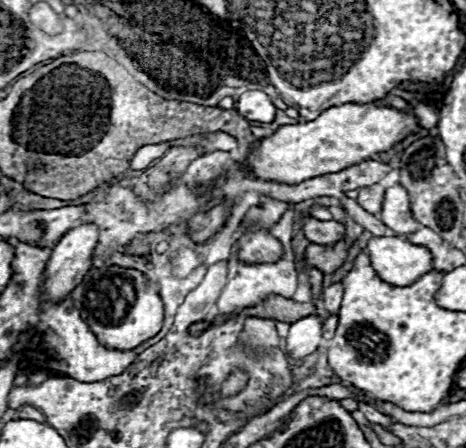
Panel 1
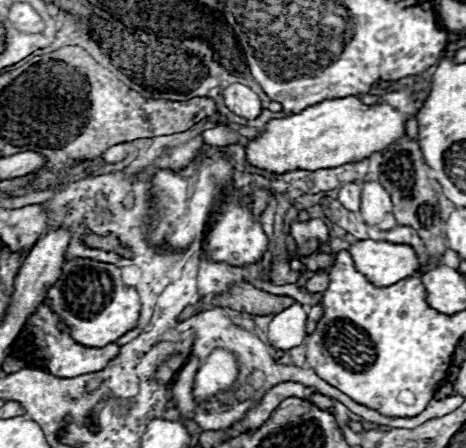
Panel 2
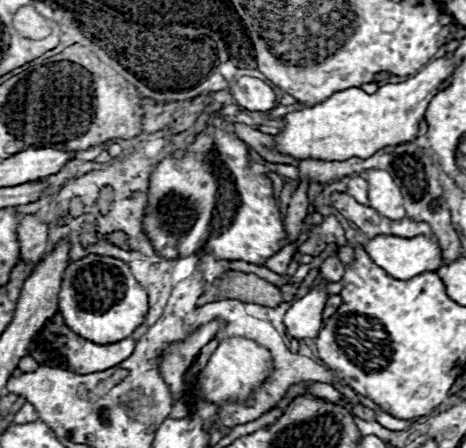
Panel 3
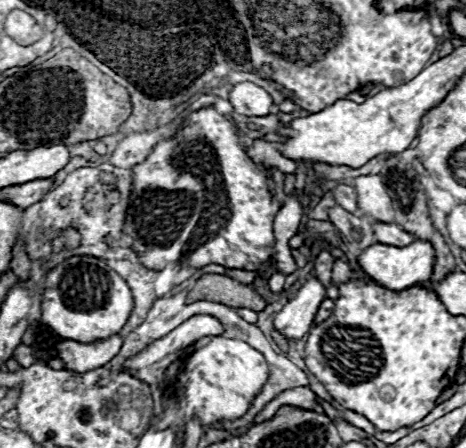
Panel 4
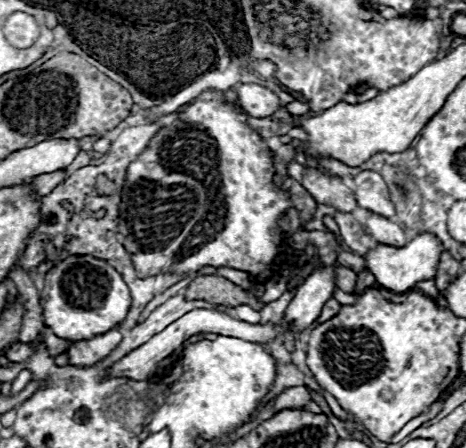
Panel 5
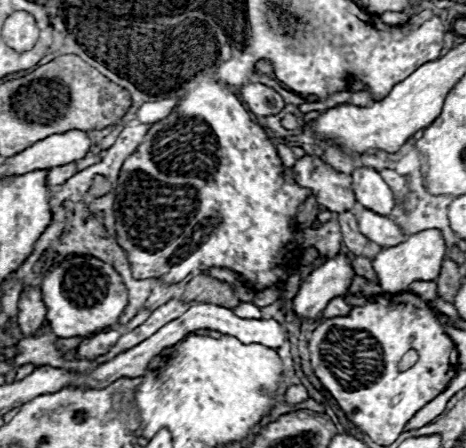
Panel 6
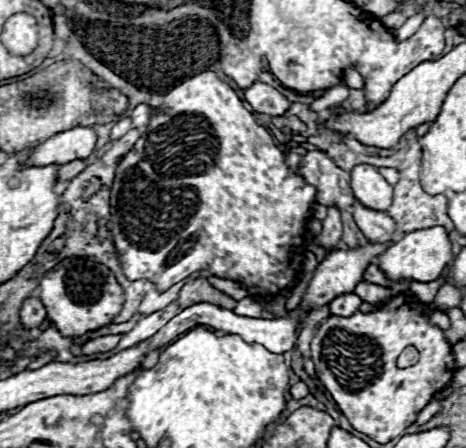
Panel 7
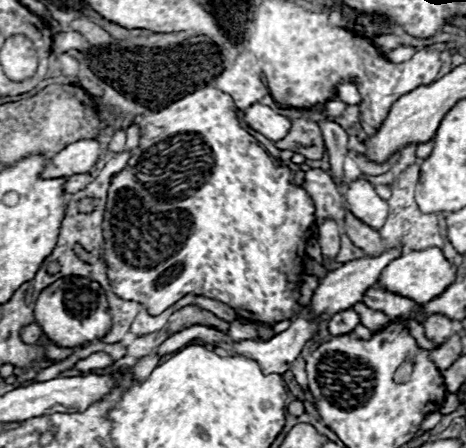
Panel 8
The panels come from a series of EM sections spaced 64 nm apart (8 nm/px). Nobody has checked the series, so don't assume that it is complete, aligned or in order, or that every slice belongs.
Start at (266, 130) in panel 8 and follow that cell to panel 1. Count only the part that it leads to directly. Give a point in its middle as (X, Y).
(254, 106)

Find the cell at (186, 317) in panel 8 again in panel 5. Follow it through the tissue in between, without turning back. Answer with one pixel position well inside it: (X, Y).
(210, 288)

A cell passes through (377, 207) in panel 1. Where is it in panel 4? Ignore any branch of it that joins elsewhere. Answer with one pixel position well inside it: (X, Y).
(345, 196)

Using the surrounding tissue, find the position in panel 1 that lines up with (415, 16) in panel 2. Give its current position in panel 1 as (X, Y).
(434, 19)

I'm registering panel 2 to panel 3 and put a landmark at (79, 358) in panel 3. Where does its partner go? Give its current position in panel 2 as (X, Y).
(65, 359)

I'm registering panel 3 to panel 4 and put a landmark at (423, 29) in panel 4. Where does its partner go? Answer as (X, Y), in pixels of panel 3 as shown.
(429, 19)

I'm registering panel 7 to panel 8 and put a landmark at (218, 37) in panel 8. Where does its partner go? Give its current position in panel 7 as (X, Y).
(220, 17)

